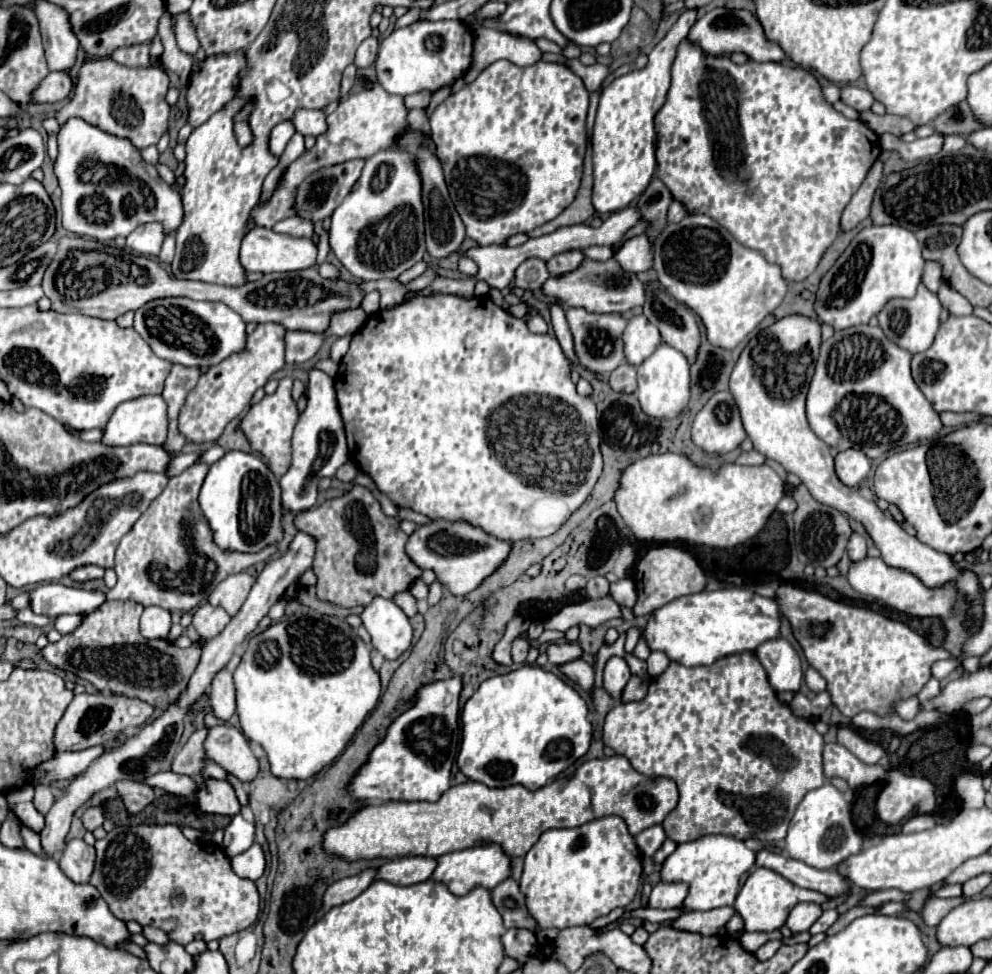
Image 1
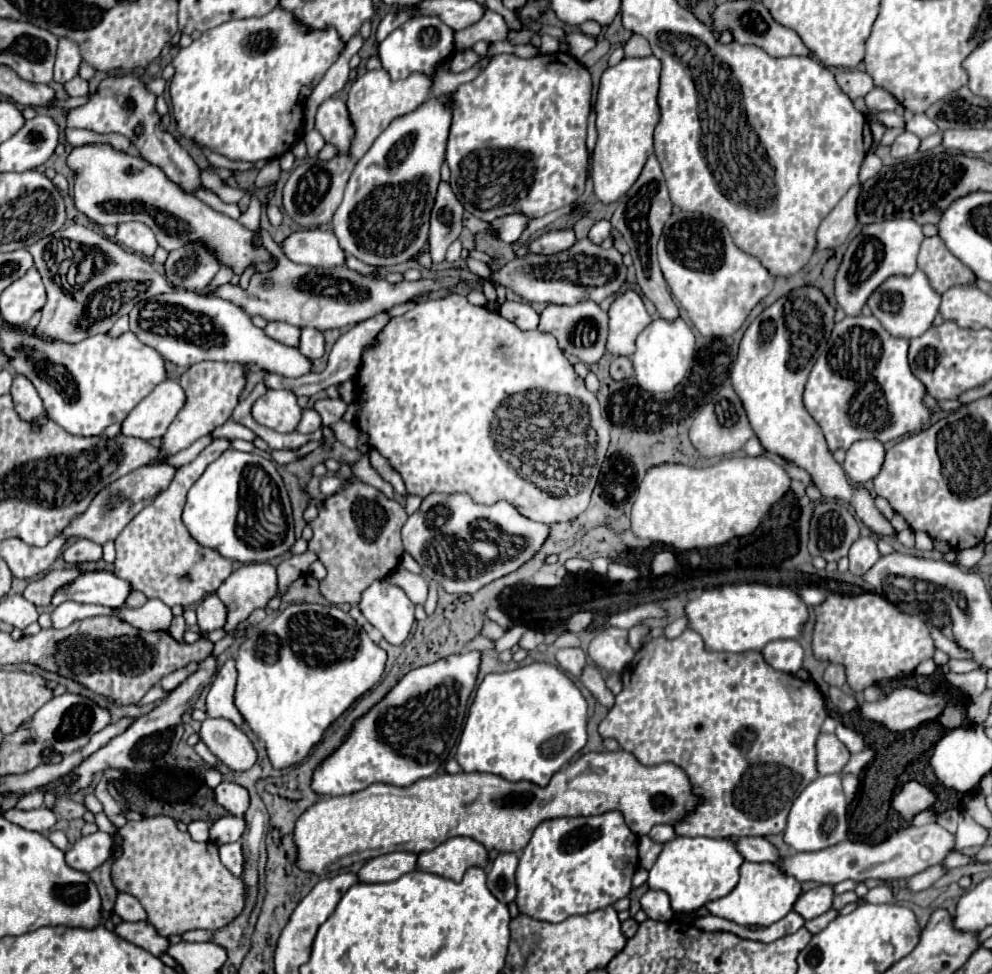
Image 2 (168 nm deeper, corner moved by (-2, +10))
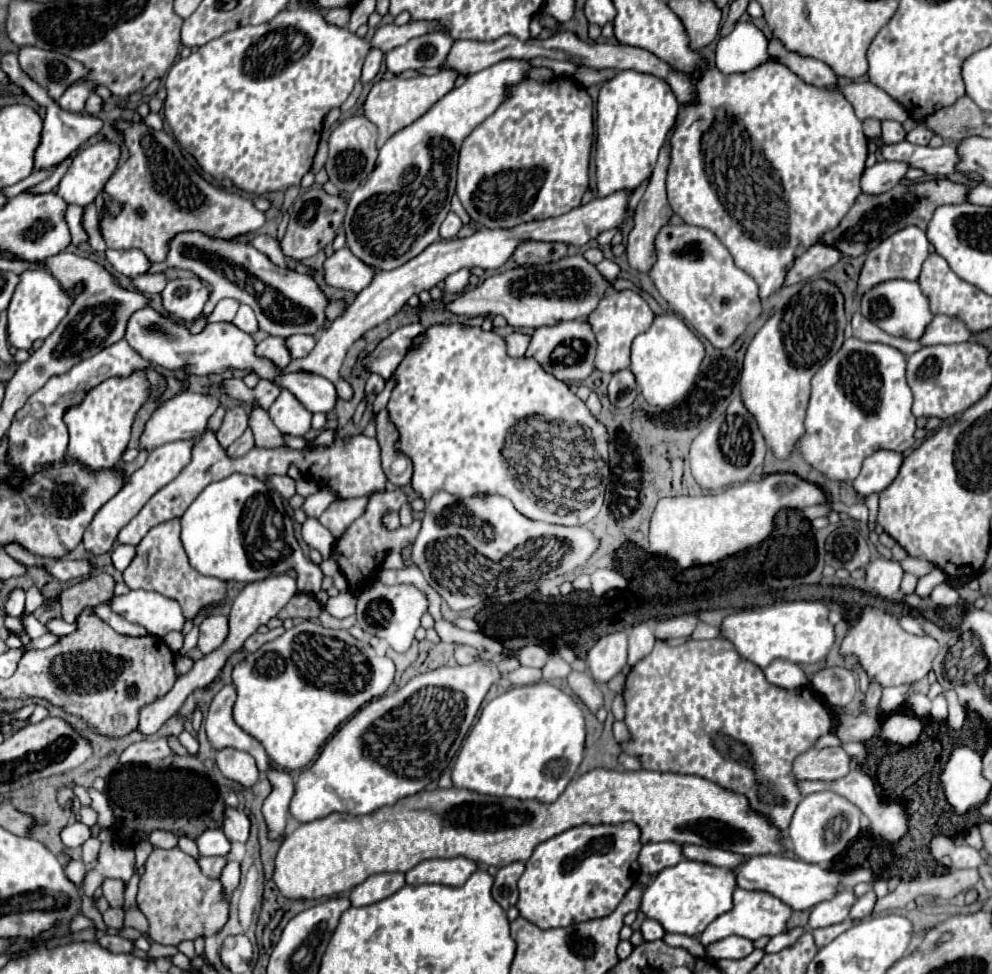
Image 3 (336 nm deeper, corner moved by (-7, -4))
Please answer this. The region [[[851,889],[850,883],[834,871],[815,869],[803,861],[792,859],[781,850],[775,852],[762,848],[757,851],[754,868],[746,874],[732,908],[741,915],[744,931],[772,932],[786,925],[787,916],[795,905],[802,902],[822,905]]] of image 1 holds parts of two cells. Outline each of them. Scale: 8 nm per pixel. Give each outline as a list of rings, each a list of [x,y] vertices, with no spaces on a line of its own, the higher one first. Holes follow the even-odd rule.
[[[770,848],[757,851],[754,867],[764,867],[775,871],[785,879],[804,889],[812,889],[835,899],[841,894],[851,891],[849,882],[834,871],[815,869],[803,861],[787,856],[783,851],[775,852]]]
[[[754,867],[746,874],[732,908],[737,915],[741,915],[745,927],[744,931],[772,932],[776,929],[781,930],[781,927],[786,925],[787,916],[789,916],[789,912],[795,905],[802,902],[822,905],[829,900],[828,895],[799,887],[785,879],[785,877],[781,877],[775,871],[764,869],[764,867]]]

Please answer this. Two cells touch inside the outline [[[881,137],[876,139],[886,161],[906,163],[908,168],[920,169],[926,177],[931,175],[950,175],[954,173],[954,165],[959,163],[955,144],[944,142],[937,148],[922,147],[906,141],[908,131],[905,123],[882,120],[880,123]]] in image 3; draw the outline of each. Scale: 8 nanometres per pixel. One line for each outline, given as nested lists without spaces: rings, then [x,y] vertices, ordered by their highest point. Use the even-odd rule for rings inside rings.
[[[882,120],[880,123],[881,137],[879,138],[882,144],[898,144],[906,140],[908,131],[905,123],[899,121]]]
[[[876,139],[876,143],[886,161],[906,163],[908,168],[920,169],[928,178],[931,175],[944,175],[946,178],[946,175],[954,173],[954,165],[959,163],[955,144],[951,142],[944,142],[937,148],[913,145],[906,140],[898,144],[882,144],[880,139]]]

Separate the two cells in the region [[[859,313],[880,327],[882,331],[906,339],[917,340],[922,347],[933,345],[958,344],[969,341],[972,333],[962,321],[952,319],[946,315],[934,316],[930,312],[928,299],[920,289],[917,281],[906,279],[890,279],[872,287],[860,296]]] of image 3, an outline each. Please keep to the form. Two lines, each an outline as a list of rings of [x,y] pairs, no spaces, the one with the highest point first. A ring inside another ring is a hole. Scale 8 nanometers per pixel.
[[[906,279],[883,281],[883,283],[872,287],[872,290],[866,291],[860,298],[859,313],[893,337],[920,339],[924,335],[924,331],[927,331],[928,324],[935,317],[930,312],[928,299],[926,299],[917,281]]]
[[[936,315],[928,324],[927,331],[917,339],[922,347],[933,345],[958,344],[969,341],[972,333],[962,321],[946,315]]]

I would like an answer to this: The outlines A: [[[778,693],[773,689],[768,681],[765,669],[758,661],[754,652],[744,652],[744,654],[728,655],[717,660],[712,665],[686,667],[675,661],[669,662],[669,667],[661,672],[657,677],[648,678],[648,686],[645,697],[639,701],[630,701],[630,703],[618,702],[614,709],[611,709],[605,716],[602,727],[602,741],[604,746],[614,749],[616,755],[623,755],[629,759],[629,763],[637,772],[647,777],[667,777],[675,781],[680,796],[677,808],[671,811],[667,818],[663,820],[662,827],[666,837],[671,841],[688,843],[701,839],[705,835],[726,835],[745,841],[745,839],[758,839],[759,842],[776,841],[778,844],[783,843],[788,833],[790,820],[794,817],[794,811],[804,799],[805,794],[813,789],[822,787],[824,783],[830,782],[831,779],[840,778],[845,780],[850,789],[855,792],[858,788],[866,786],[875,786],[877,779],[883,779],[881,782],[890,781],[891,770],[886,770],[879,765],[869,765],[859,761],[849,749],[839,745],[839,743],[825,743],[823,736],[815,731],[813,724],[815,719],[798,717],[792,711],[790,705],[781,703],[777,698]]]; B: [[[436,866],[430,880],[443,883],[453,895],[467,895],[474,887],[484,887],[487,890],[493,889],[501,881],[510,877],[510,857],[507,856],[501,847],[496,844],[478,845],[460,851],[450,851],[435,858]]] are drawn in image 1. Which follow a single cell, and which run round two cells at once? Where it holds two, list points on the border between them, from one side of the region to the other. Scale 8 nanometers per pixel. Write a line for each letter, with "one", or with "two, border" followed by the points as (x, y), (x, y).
A: two, border (826, 744), (822, 748), (821, 753), (822, 772), (826, 781)
B: one

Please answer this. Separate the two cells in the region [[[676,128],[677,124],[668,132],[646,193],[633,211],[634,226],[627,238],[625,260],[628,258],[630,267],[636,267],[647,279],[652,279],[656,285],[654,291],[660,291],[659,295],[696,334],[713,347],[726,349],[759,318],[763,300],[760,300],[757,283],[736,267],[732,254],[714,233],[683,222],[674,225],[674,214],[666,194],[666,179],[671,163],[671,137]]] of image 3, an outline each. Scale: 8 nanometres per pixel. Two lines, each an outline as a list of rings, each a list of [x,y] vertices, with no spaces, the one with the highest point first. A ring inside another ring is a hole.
[[[677,124],[668,132],[667,139],[665,139],[664,145],[660,148],[654,172],[649,178],[650,181],[648,181],[648,187],[646,187],[645,190],[646,193],[644,193],[643,197],[640,199],[640,203],[638,203],[638,206],[633,211],[632,219],[634,226],[627,238],[625,260],[628,258],[630,267],[636,267],[638,271],[643,271],[642,275],[644,276],[648,274],[655,261],[654,240],[656,235],[658,235],[658,231],[674,219],[672,208],[670,208],[668,204],[666,179],[668,166],[671,163],[671,137],[676,128]]]
[[[671,221],[658,231],[654,240],[655,261],[646,277],[656,285],[654,291],[660,291],[659,295],[702,339],[708,340],[717,349],[731,347],[749,324],[754,324],[761,315],[763,300],[760,300],[758,285],[748,273],[736,267],[732,254],[714,233],[687,223],[676,223],[678,225]]]

